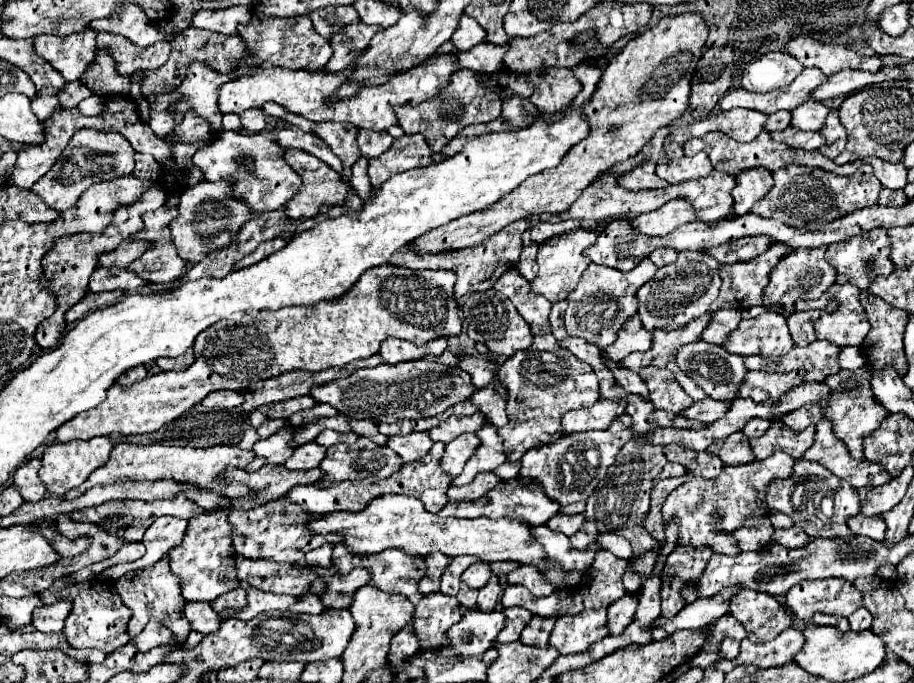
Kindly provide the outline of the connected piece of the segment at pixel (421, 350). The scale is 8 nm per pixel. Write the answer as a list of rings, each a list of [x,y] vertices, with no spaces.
[[[384,340],[382,348],[380,348],[380,356],[384,358],[384,362],[388,364],[398,364],[398,362],[406,362],[406,360],[420,360],[424,356],[434,354],[438,340],[432,340],[424,346],[416,346],[414,342],[404,342],[404,340]]]

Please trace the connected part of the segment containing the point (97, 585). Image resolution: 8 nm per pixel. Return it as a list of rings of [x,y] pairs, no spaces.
[[[58,578],[46,592],[40,594],[42,602],[56,602],[56,600],[70,600],[74,604],[70,616],[66,618],[64,634],[72,648],[98,648],[102,652],[112,652],[124,646],[128,636],[128,620],[132,616],[130,608],[126,608],[118,596],[116,584],[112,580],[92,580],[84,584],[66,584],[64,578]]]

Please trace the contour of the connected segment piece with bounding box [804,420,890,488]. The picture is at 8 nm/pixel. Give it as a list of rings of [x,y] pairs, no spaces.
[[[820,420],[816,424],[814,444],[806,450],[804,458],[822,464],[838,478],[848,480],[854,488],[874,488],[890,480],[890,474],[884,472],[880,464],[872,464],[868,460],[854,460],[848,448],[834,436],[830,420]]]

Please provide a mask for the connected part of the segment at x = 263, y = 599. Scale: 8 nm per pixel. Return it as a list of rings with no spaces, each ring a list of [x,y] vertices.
[[[248,588],[248,606],[240,612],[226,610],[226,616],[238,618],[238,620],[252,620],[264,612],[276,612],[276,610],[284,612],[294,600],[296,600],[294,596],[278,596],[278,594],[262,592],[258,588]]]

